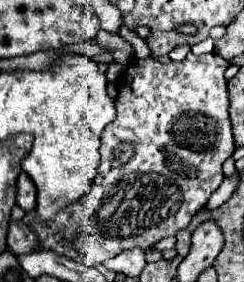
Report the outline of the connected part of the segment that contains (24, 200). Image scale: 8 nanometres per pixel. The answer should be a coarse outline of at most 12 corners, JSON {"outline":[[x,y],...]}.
{"outline":[[24,173],[18,179],[18,205],[36,207],[36,187]]}

